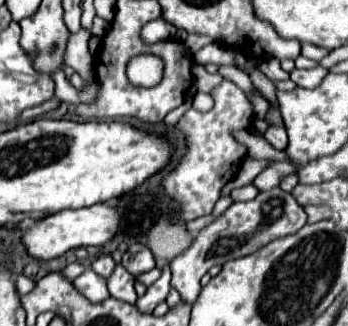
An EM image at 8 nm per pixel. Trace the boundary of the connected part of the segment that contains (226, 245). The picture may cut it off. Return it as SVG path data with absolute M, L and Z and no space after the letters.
M273 188L269 192L259 192L257 198L249 202L235 202L227 208L223 216L219 216L213 224L203 228L189 250L177 256L171 262L171 286L181 294L183 302L195 304L201 292L201 278L213 264L225 264L227 260L243 258L247 254L257 252L267 246L271 240L289 236L299 232L307 222L305 210L295 202L295 198L281 188Z

